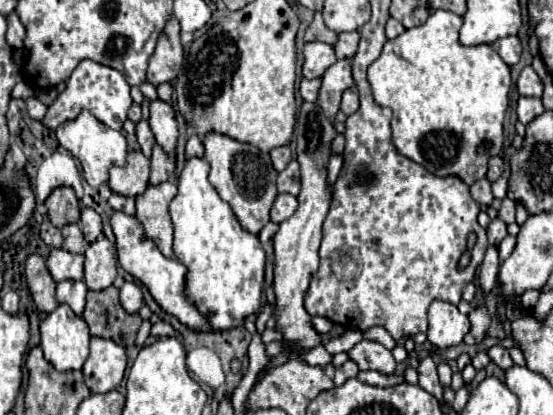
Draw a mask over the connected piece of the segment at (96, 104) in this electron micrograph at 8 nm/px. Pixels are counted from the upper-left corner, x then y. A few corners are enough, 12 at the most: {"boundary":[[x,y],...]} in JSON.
{"boundary":[[83,59],[43,125],[87,109],[121,131],[133,105],[121,71]]}

